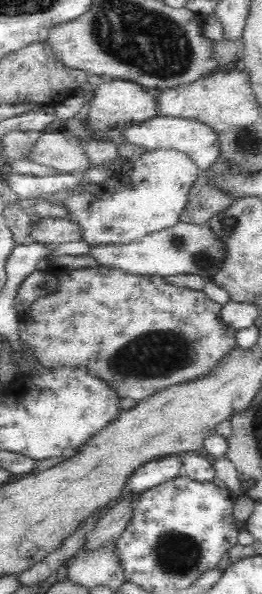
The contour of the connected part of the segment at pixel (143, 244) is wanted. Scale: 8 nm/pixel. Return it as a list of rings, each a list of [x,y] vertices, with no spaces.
[[[179,220],[173,227],[156,231],[148,236],[142,237],[139,240],[127,245],[106,245],[91,247],[91,255],[95,259],[100,259],[103,266],[115,267],[123,269],[127,273],[137,273],[141,275],[160,275],[161,278],[165,275],[185,275],[195,274],[202,275],[204,278],[213,278],[214,275],[222,268],[228,256],[228,249],[225,241],[220,238],[218,233],[215,233],[211,226],[207,223],[185,222]]]

